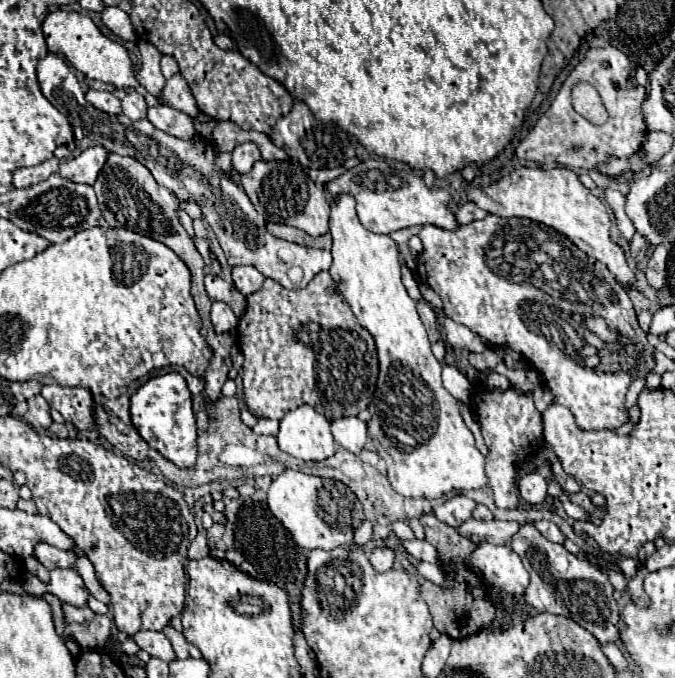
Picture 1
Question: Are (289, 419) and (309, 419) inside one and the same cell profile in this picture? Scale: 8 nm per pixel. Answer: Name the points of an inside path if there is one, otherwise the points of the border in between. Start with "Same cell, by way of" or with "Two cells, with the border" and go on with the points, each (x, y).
Same cell, by way of (299, 423)

